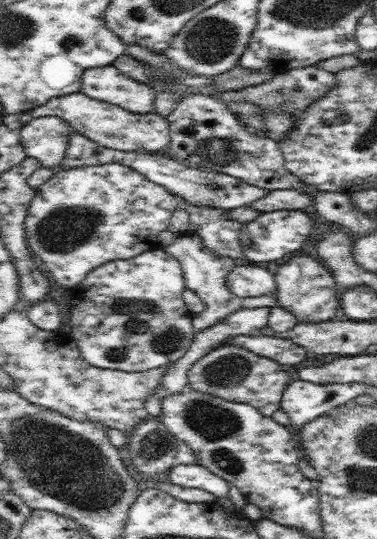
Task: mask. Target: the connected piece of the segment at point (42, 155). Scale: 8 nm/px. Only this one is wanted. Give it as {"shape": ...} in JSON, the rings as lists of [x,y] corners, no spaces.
{"shape":[[[37,117],[24,125],[21,131],[21,144],[28,157],[38,160],[42,168],[52,166],[62,168],[69,136],[74,131],[62,117]]]}

